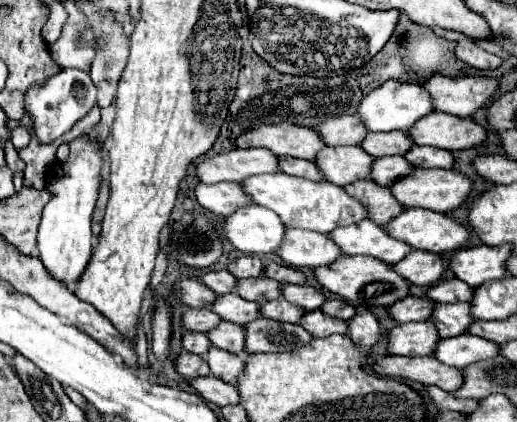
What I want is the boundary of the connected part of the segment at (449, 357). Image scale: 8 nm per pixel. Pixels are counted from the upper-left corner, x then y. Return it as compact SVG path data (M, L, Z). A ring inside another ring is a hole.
M461 334L457 338L441 340L441 344L435 350L437 360L455 368L467 368L469 364L475 364L479 360L489 360L499 354L501 346L497 346L497 342L473 334Z

